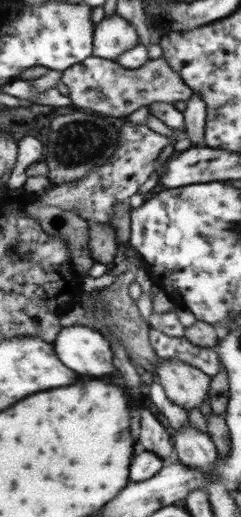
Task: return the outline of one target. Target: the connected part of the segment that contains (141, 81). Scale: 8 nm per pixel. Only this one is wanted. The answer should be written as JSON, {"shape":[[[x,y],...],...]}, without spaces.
{"shape":[[[89,57],[82,63],[62,72],[64,83],[69,89],[69,96],[77,107],[86,107],[98,111],[111,118],[128,117],[138,111],[138,107],[152,103],[171,103],[183,106],[191,97],[191,86],[184,81],[180,73],[172,69],[171,62],[166,58],[150,60],[140,69],[129,69],[119,65],[117,61],[103,57]]]}

